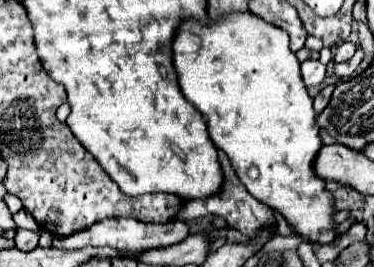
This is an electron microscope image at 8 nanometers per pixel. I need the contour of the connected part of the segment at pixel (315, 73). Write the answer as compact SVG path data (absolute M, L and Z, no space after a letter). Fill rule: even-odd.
M306 60L302 62L302 78L306 86L316 86L326 78L326 66L318 60Z

